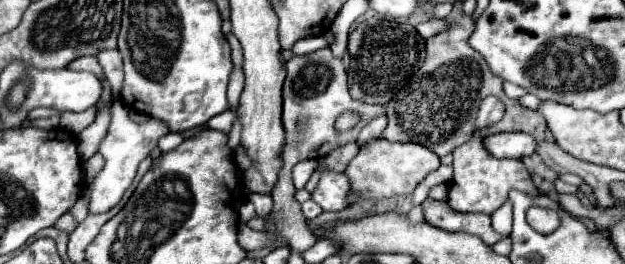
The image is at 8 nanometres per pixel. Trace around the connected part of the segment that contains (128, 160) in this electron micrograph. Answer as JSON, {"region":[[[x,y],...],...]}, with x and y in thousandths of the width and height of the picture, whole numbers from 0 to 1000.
{"region":[[[186,379],[179,402],[179,455],[176,455],[176,485],[173,508],[166,515],[166,530],[157,553],[157,583],[166,591],[170,629],[166,644],[150,674],[150,689],[144,689],[144,811],[163,811],[173,803],[176,788],[182,788],[192,750],[198,742],[198,727],[205,720],[205,705],[211,697],[221,621],[240,591],[240,576],[253,553],[253,530],[259,515],[272,508],[272,485],[266,462],[237,439],[230,462],[211,462],[205,447],[205,409]]]}

